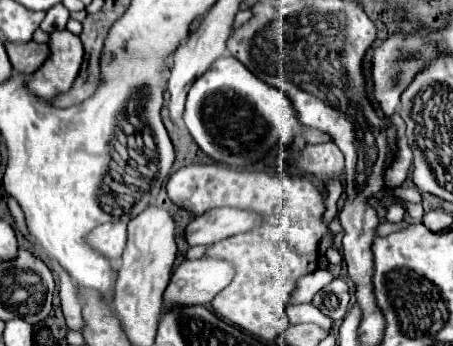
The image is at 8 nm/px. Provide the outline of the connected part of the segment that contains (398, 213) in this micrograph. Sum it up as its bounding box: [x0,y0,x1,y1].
[386,202,406,224]

